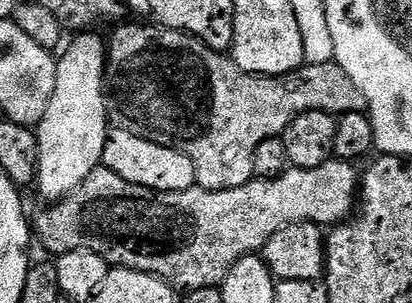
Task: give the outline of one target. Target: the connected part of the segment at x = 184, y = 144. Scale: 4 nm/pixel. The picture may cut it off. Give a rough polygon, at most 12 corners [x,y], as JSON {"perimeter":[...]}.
{"perimeter":[[150,21],[115,26],[117,126],[205,191],[255,178],[300,113],[367,110],[335,62],[253,75]]}

